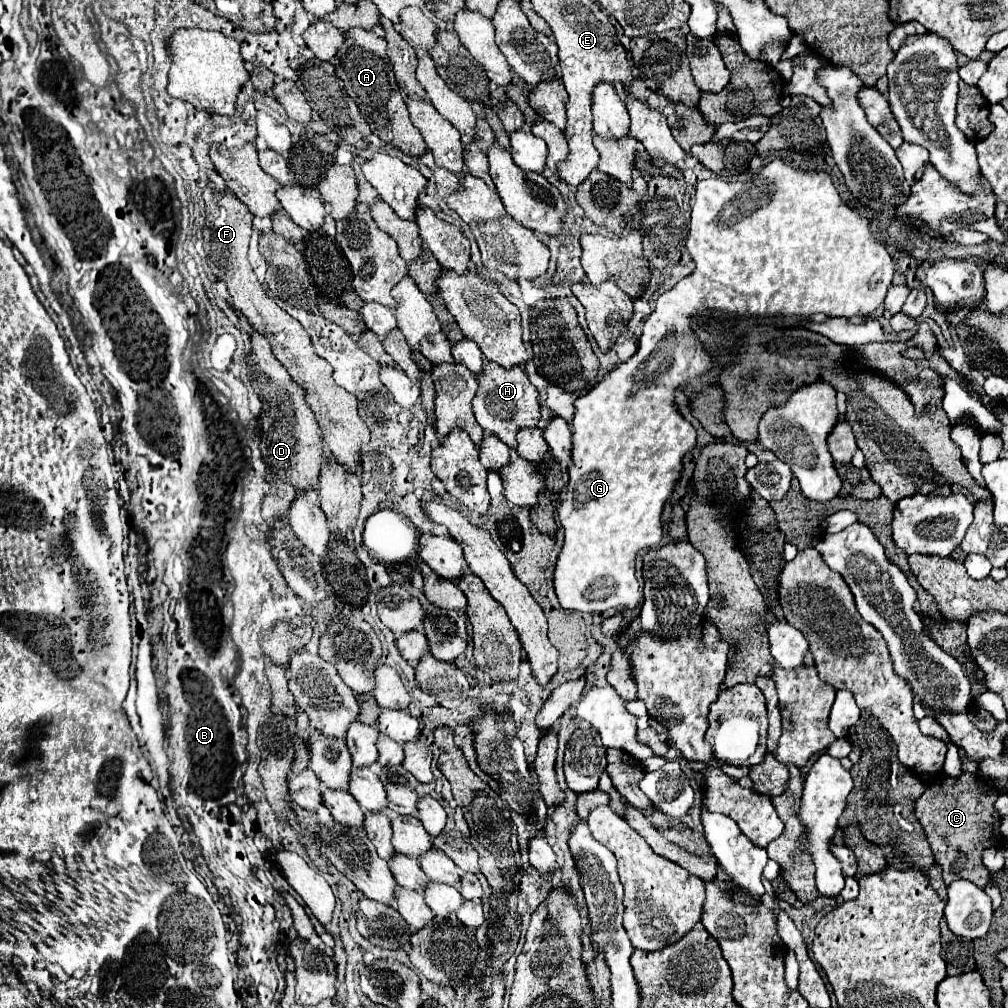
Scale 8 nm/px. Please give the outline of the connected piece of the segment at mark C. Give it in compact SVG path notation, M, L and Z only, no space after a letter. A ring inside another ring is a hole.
M961 774L959 778L945 776L939 782L929 784L927 790L917 798L915 816L927 832L935 862L943 866L943 880L947 884L965 878L979 888L985 888L989 870L981 860L983 850L991 846L1005 846L1005 838L999 832L1001 816L993 804L995 796L987 796L985 792L981 792L981 786L985 784L973 774Z

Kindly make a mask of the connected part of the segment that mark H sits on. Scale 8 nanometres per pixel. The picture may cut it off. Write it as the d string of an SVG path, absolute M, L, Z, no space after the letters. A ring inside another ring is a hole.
M485 362L483 372L477 376L477 382L479 382L479 390L477 390L477 396L473 398L473 412L479 426L485 430L485 434L497 436L511 450L515 450L519 428L533 428L541 418L537 388L529 382L521 366L505 370L495 362Z

